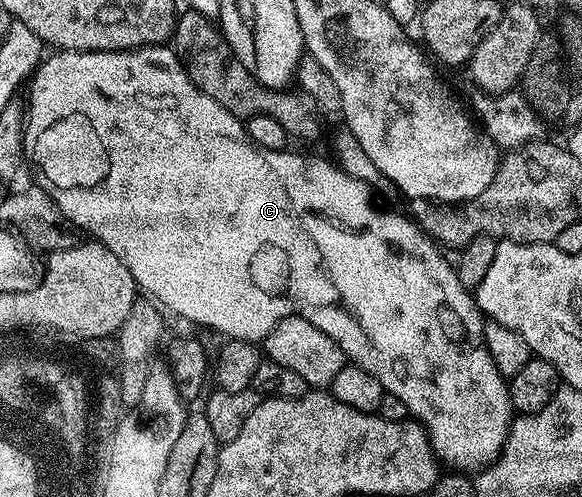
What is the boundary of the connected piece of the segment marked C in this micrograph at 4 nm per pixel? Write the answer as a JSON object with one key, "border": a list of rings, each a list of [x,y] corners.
{"border":[[[150,46],[147,48],[126,50],[124,52],[67,52],[57,50],[52,54],[54,56],[46,55],[38,63],[27,84],[27,87],[29,86],[29,100],[27,99],[27,119],[25,121],[26,157],[31,158],[31,164],[33,160],[38,174],[46,180],[44,183],[47,185],[53,199],[57,201],[57,208],[65,215],[66,221],[74,229],[82,228],[83,231],[90,232],[88,235],[94,241],[101,243],[108,250],[111,250],[112,254],[115,254],[115,257],[119,258],[119,261],[123,262],[124,266],[129,268],[136,287],[146,297],[152,298],[162,309],[168,310],[170,308],[175,315],[182,316],[183,319],[190,320],[193,324],[202,324],[205,328],[214,328],[215,331],[222,332],[222,337],[231,340],[261,342],[264,341],[266,334],[283,318],[287,318],[288,316],[302,316],[303,318],[307,318],[307,322],[311,322],[311,326],[319,326],[319,330],[323,330],[323,334],[327,334],[327,338],[331,338],[331,342],[335,342],[341,347],[346,361],[358,364],[363,370],[375,374],[375,378],[379,378],[379,382],[385,387],[385,391],[395,394],[395,398],[399,398],[399,402],[403,402],[403,406],[407,406],[409,416],[424,428],[426,436],[429,437],[429,445],[433,447],[434,456],[437,457],[438,461],[444,467],[445,464],[449,467],[446,469],[456,470],[461,474],[477,474],[488,468],[501,455],[501,447],[503,447],[505,439],[509,436],[509,425],[515,419],[513,403],[509,397],[509,381],[501,375],[501,371],[495,366],[495,362],[485,345],[486,321],[483,319],[481,309],[477,306],[474,293],[470,289],[465,288],[463,282],[459,282],[456,267],[451,263],[451,260],[448,260],[444,256],[446,253],[422,229],[421,233],[405,216],[396,216],[393,212],[380,212],[373,205],[372,194],[374,193],[371,191],[370,186],[360,181],[359,178],[353,178],[351,174],[345,173],[336,163],[330,162],[328,164],[327,161],[320,160],[317,156],[300,156],[299,153],[292,152],[292,150],[276,152],[275,150],[263,150],[262,148],[255,147],[251,142],[251,138],[245,132],[244,123],[238,120],[236,116],[232,116],[227,110],[223,110],[223,106],[219,106],[219,102],[215,102],[215,98],[207,98],[207,94],[203,94],[203,90],[199,90],[193,85],[188,70],[181,62],[181,57],[177,55],[172,47]]]}

